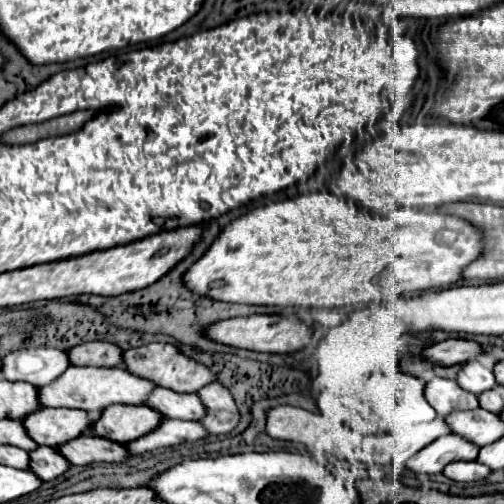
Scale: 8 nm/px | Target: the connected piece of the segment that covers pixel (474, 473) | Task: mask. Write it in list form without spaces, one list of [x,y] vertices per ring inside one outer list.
[[[455,461],[443,469],[445,477],[449,477],[453,481],[461,481],[461,483],[485,479],[489,473],[491,473],[491,469],[479,461]]]

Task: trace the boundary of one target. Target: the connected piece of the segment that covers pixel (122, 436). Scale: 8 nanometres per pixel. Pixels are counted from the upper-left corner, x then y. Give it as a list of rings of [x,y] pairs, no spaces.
[[[109,405],[91,429],[97,437],[127,445],[153,431],[159,423],[161,415],[147,405]]]

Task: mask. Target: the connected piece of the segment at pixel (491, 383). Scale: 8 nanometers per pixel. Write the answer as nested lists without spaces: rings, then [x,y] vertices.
[[[477,359],[475,361],[467,361],[461,371],[457,373],[457,383],[461,389],[465,391],[471,391],[475,395],[481,395],[483,391],[487,389],[493,389],[495,387],[495,377],[493,377],[493,371],[483,367]]]

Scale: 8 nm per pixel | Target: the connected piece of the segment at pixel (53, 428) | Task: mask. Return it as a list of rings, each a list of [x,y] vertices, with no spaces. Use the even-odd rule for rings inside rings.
[[[37,409],[31,413],[23,427],[37,445],[59,447],[69,439],[79,437],[91,425],[85,411],[79,409]]]

